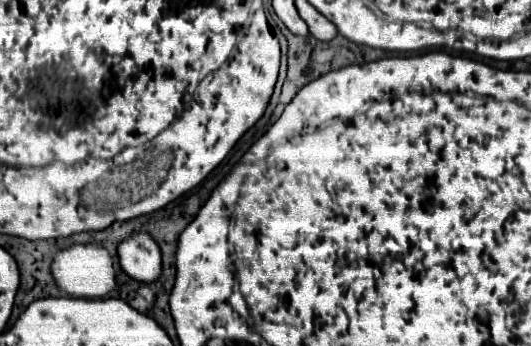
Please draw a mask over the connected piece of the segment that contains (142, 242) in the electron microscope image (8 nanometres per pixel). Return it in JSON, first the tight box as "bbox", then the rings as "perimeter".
{"bbox":[117,231,163,283],"perimeter":[[[133,231],[117,245],[119,267],[125,275],[141,283],[153,283],[161,277],[163,259],[159,243],[145,231]]]}

